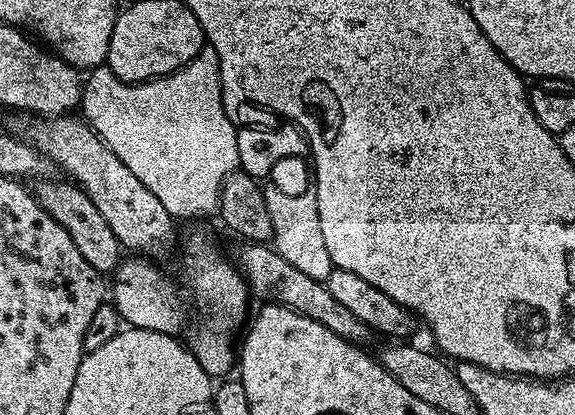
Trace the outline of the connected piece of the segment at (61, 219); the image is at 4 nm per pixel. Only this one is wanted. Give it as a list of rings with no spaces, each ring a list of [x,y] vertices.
[[[40,179],[35,182],[34,196],[36,202],[58,224],[66,227],[70,239],[74,239],[74,247],[78,247],[82,259],[86,259],[86,263],[90,263],[90,267],[94,267],[94,271],[98,271],[102,275],[115,273],[122,260],[122,246],[120,240],[114,235],[114,231],[110,231],[102,211],[98,211],[98,207],[94,207],[92,200],[82,192],[79,185],[66,179],[60,179],[64,181],[56,180]]]

